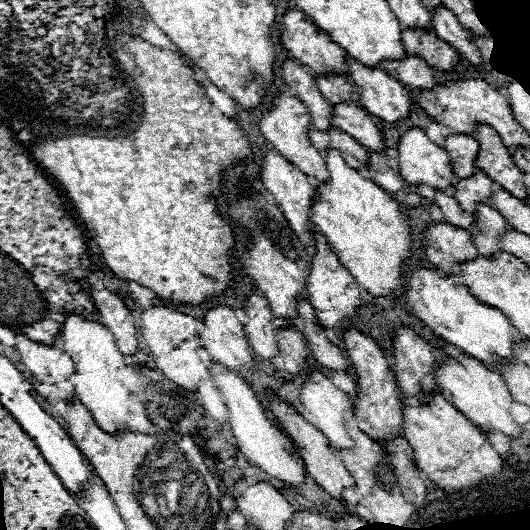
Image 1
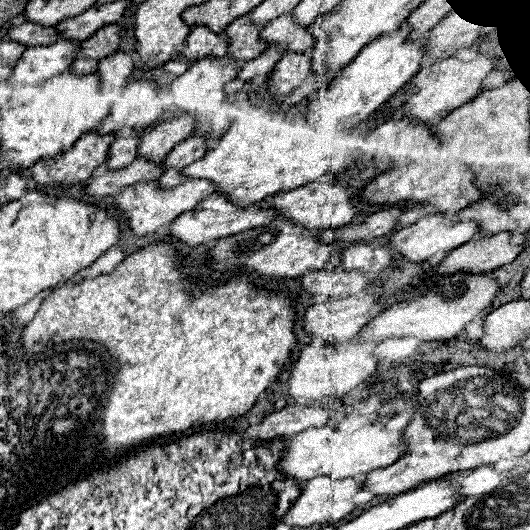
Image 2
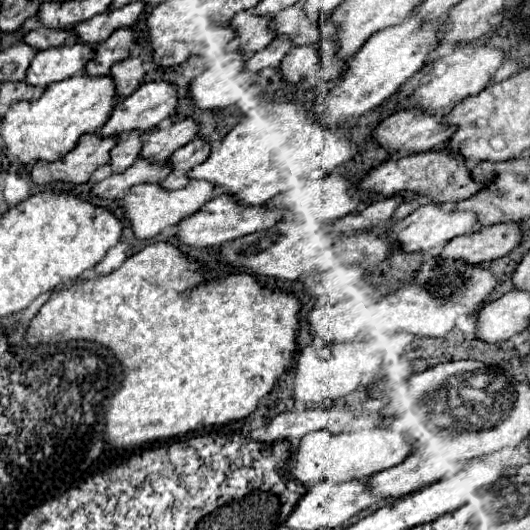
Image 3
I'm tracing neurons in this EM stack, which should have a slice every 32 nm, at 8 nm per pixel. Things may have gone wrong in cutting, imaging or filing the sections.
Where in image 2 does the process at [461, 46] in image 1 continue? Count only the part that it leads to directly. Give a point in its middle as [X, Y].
[78, 28]

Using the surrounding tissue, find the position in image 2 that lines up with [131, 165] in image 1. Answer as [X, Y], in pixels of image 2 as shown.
[141, 371]

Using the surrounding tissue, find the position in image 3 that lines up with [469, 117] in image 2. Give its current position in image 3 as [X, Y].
[472, 112]

